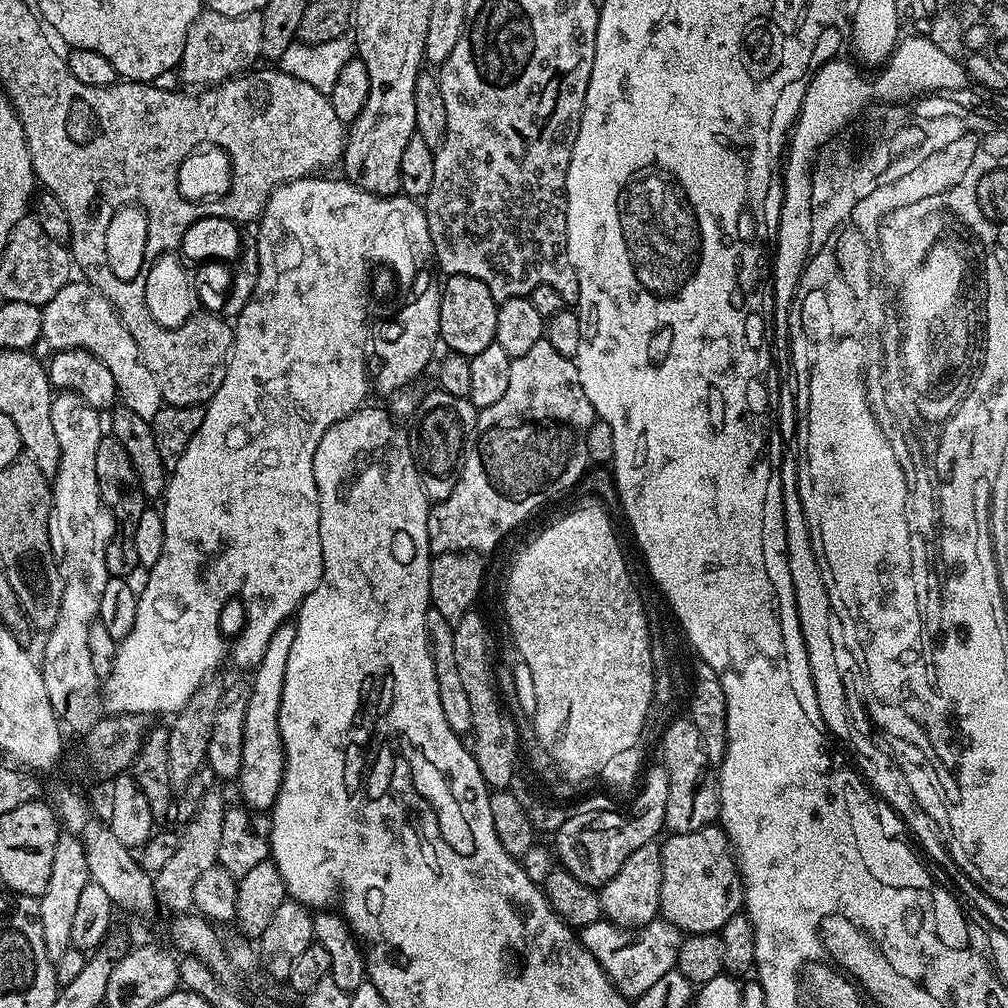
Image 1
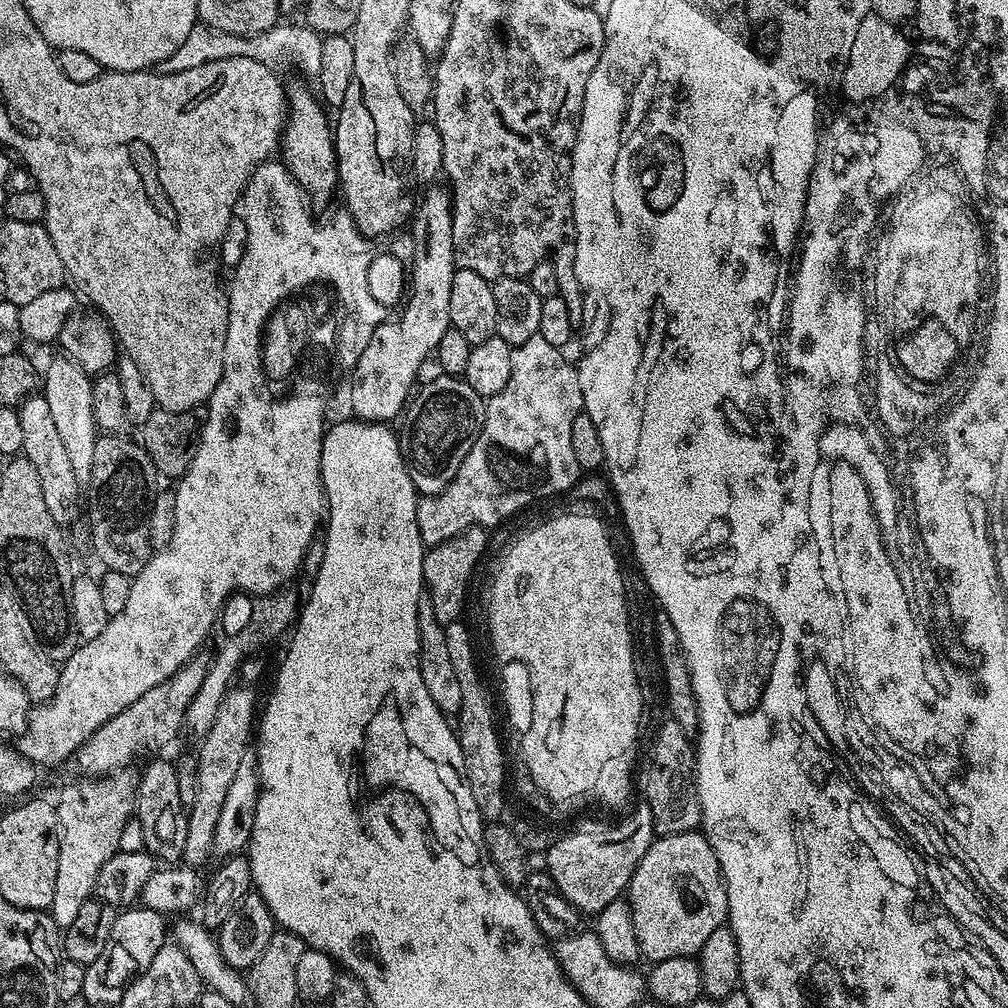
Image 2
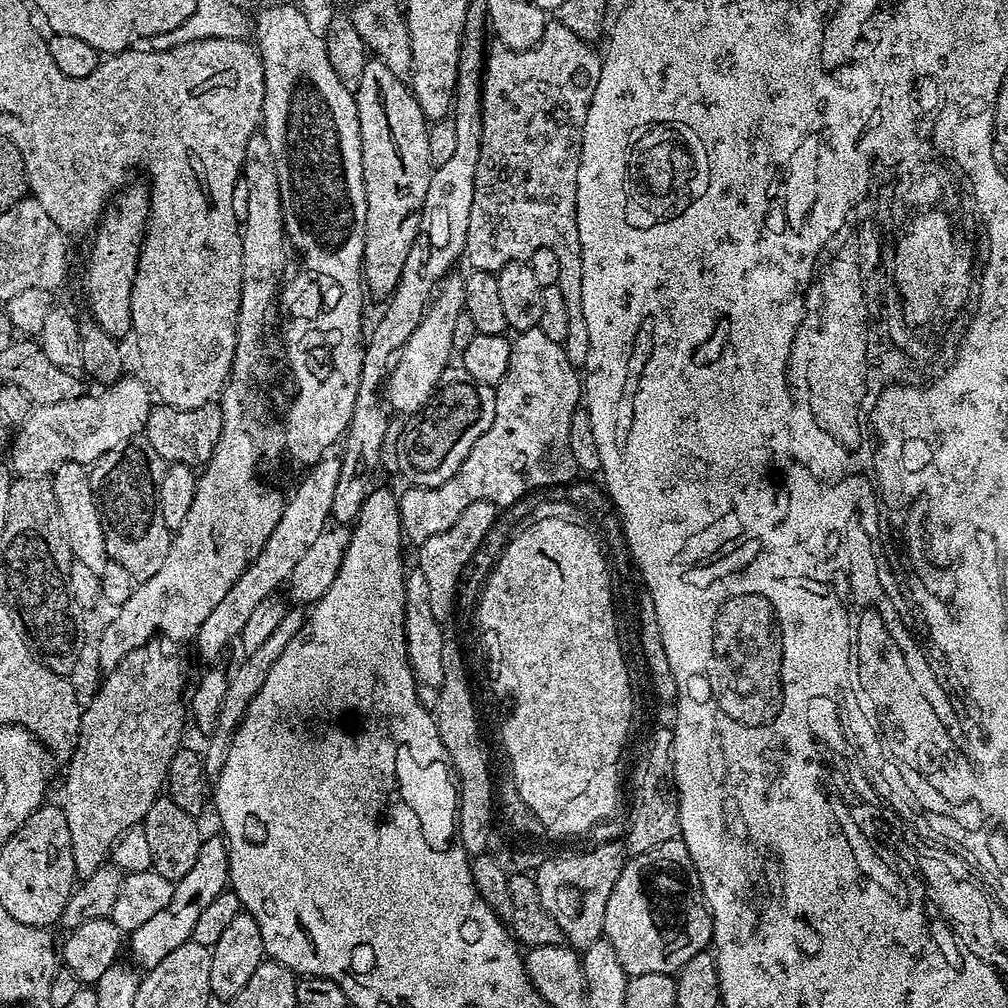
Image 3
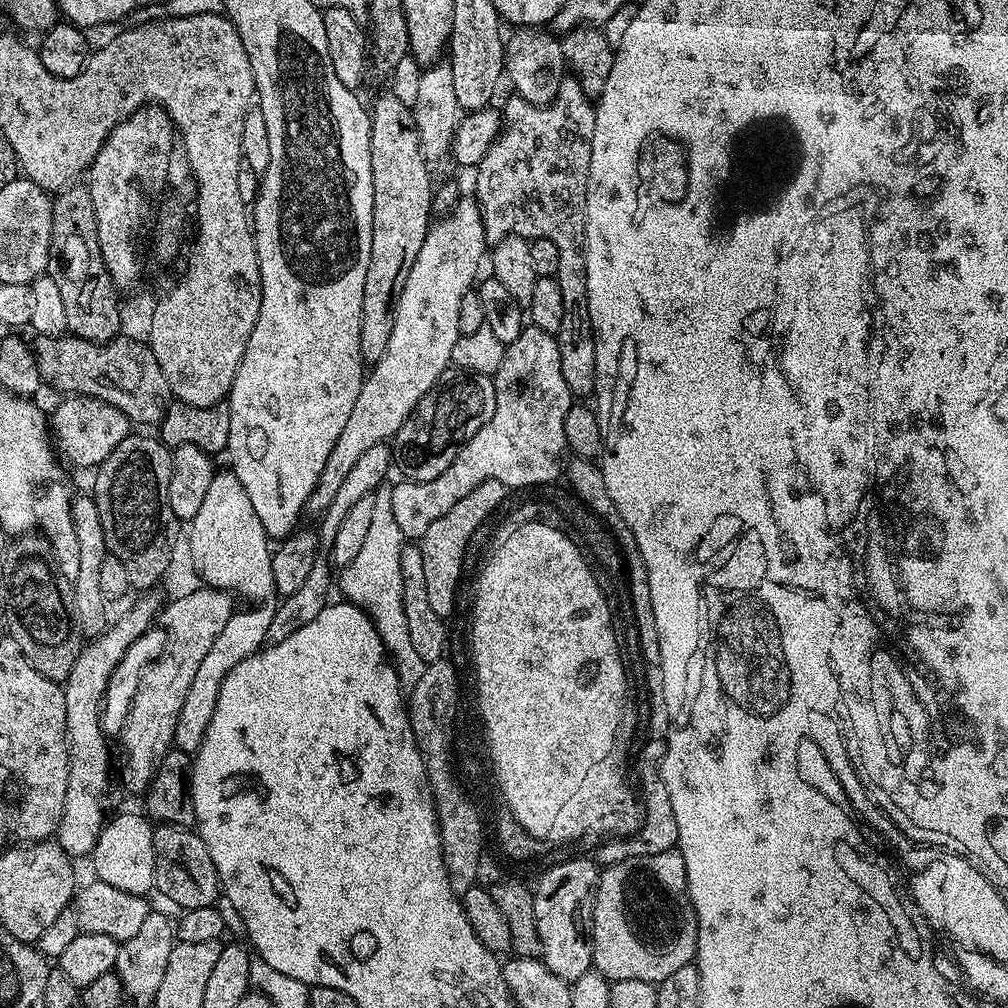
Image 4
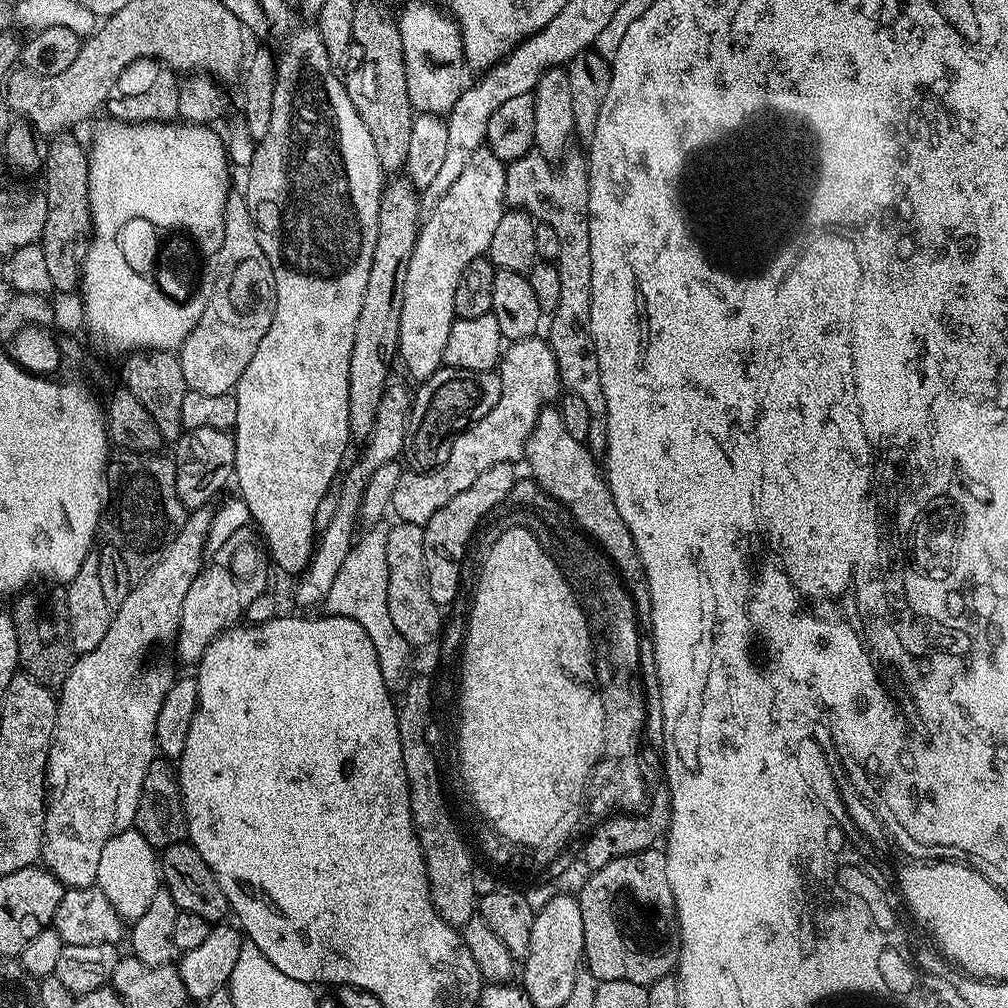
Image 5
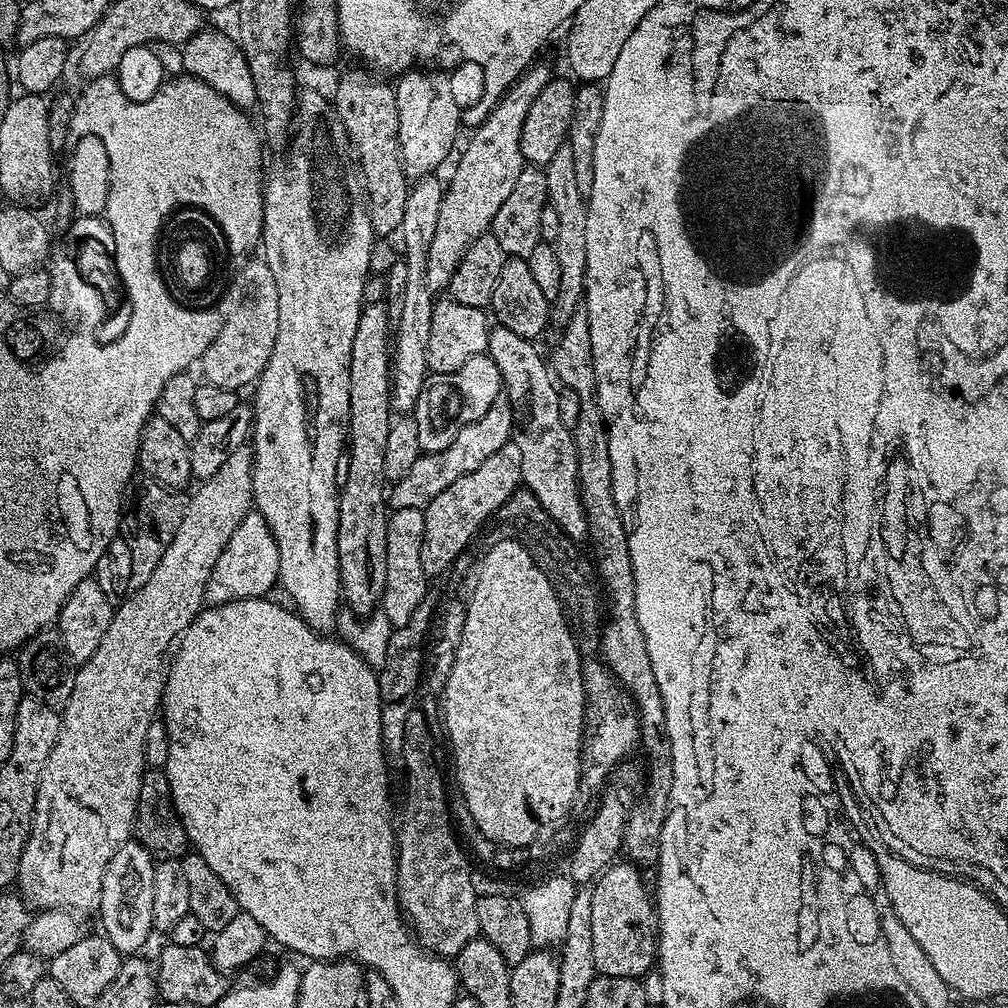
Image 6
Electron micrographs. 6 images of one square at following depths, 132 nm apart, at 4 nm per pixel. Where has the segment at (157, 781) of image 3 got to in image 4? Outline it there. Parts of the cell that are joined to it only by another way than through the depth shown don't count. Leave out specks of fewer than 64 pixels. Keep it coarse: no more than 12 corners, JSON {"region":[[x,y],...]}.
{"region":[[199,586],[163,605],[168,641],[136,684],[118,776],[143,793],[233,597]]}

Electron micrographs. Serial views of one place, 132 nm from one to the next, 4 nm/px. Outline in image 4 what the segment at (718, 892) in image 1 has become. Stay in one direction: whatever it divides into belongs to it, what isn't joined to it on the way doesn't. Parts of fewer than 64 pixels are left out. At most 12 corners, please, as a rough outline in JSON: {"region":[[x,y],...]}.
{"region":[[679,850],[609,864],[592,967],[660,985],[693,963]]}

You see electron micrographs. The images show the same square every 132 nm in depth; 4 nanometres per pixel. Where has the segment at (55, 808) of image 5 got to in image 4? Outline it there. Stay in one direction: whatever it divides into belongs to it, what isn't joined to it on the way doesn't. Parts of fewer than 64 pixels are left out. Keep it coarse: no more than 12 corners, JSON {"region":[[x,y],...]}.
{"region":[[144,594],[81,647],[62,682],[68,781],[58,843],[87,857],[113,775],[100,703],[157,619]]}

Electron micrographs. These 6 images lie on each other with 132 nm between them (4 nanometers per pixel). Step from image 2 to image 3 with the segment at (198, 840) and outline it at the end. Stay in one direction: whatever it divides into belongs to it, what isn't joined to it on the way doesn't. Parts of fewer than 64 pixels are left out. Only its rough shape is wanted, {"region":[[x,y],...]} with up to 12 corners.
{"region":[[289,607],[258,650],[231,669],[204,769],[215,778],[266,674],[306,612]]}

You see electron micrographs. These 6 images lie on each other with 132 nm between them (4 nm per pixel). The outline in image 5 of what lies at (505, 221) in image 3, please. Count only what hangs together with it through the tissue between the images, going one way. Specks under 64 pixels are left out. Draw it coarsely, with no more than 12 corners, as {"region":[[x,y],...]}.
{"region":[[535,150],[506,168],[504,198],[553,227],[561,297],[546,339],[561,387],[609,428],[589,330],[588,161]]}

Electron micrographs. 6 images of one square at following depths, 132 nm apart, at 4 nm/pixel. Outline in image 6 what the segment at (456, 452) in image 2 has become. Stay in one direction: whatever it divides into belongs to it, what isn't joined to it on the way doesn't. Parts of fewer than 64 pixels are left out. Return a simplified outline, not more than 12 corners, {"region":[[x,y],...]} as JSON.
{"region":[[486,354],[433,372],[414,419],[421,453],[446,450],[501,399]]}

